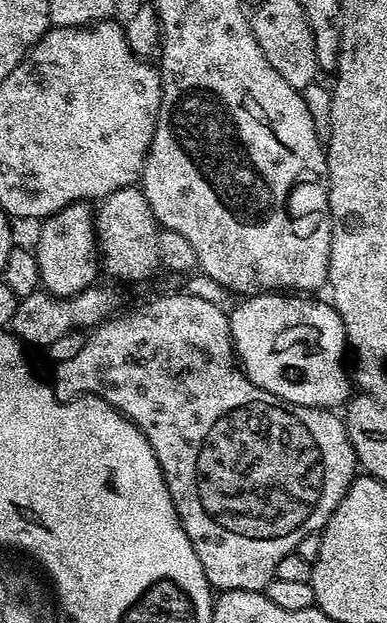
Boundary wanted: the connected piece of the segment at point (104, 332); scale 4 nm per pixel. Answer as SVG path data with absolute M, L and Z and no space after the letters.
M185 291L170 293L167 297L158 297L131 313L119 312L102 322L89 334L90 337L63 365L54 369L52 388L58 401L72 401L75 397L89 395L103 397L109 405L119 411L146 436L156 459L162 468L162 474L172 495L176 515L204 567L204 575L214 591L262 591L274 577L276 566L284 555L297 550L304 535L319 532L326 525L326 520L336 511L340 499L348 491L356 476L356 458L354 448L346 434L346 423L337 412L329 409L317 409L307 405L293 405L252 383L240 368L234 351L234 340L230 334L230 319L222 305L198 299Z

